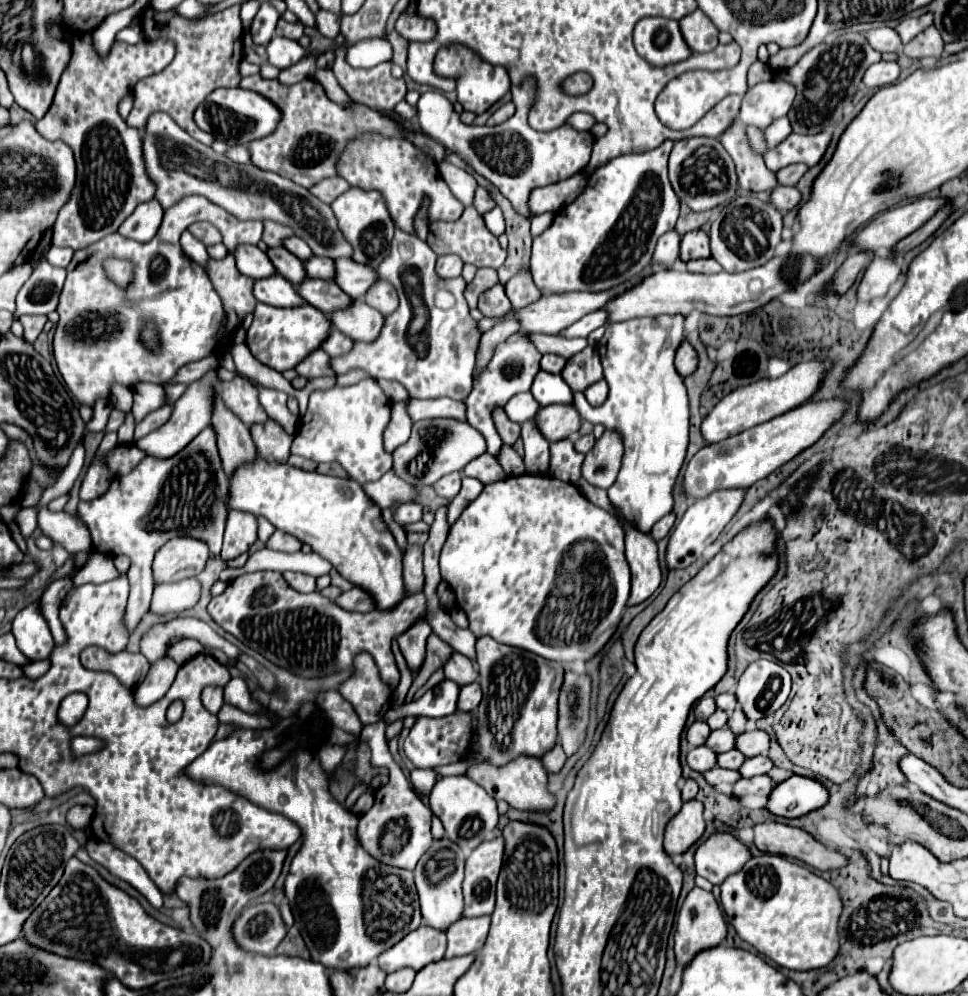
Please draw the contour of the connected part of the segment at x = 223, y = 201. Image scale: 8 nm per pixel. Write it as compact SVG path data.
M162 111L152 113L142 131L142 155L146 173L150 175L152 183L156 183L156 199L164 209L172 207L186 195L202 195L238 219L272 219L292 227L294 235L306 241L312 253L318 257L350 257L352 247L342 237L330 205L310 195L308 189L276 173L262 171L252 163L238 165L224 155L214 153L208 145L192 139L170 115Z

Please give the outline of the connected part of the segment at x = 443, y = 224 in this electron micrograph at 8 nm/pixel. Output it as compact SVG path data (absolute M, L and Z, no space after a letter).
M466 207L462 217L458 221L436 221L430 225L428 231L428 245L436 255L458 255L464 263L470 263L474 267L502 267L506 259L506 251L500 247L498 239L488 231L482 215L474 211L474 207Z

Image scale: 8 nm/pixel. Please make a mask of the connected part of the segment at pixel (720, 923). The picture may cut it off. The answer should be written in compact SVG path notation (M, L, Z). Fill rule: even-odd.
M694 887L688 893L688 897L686 897L686 901L678 913L678 929L674 935L676 965L680 969L684 969L686 963L690 963L690 959L694 959L694 955L698 951L706 951L706 947L714 947L714 945L722 945L726 941L726 935L728 935L728 927L724 921L724 913L720 911L720 905L716 903L714 895L710 891Z

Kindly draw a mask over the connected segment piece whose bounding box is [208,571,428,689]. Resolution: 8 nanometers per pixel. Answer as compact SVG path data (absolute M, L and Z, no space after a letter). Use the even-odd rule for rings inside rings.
M256 571L230 581L226 591L210 601L208 613L224 631L260 655L272 657L274 663L286 667L288 663L302 663L302 677L324 677L336 671L352 673L354 655L368 651L380 669L380 677L394 689L400 673L392 655L392 639L400 637L410 627L408 623L428 617L428 605L420 591L408 595L392 611L350 613L318 591L308 595L294 591L278 571Z

